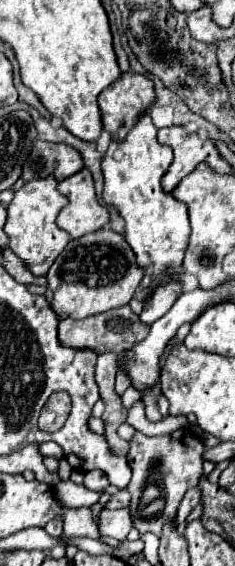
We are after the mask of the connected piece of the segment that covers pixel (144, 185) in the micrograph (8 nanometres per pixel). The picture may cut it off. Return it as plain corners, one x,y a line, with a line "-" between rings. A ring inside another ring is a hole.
142,115
138,125
130,129
126,143
110,143
102,159
104,191
102,201
118,209
126,223
124,237
132,251
136,253
136,263
144,271
150,269
152,281
156,285
166,285
170,281
180,281
184,253
190,243
190,223
186,215
186,205
178,203
170,193
162,191
160,179
166,167
172,163
172,151
156,141
156,127
150,115

